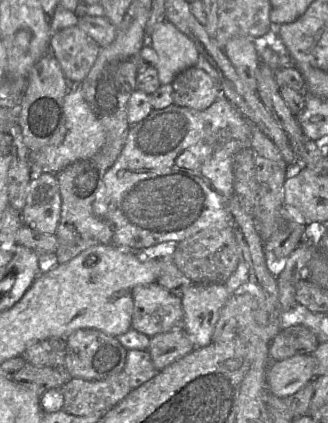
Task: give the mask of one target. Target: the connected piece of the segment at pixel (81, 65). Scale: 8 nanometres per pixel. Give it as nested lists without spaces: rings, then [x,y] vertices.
[[[75,25],[54,32],[50,37],[49,48],[68,82],[80,84],[95,62],[101,47]]]

